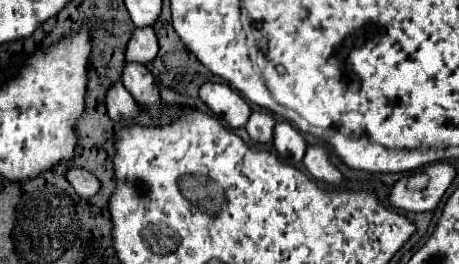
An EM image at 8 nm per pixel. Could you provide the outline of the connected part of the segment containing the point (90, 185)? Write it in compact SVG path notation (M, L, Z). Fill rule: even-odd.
M71 168L65 172L65 178L69 180L69 184L73 186L73 190L81 196L81 198L89 198L93 196L97 190L99 190L99 180L87 172L87 170L81 170L81 168Z

